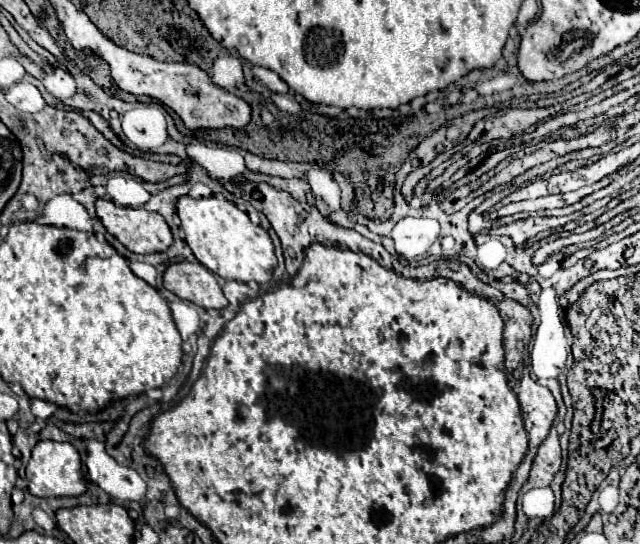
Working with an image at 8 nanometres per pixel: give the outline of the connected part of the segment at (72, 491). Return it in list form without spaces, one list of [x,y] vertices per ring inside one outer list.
[[[38,441],[26,465],[26,479],[30,493],[36,497],[74,497],[86,491],[86,477],[82,473],[80,453],[70,443]]]

